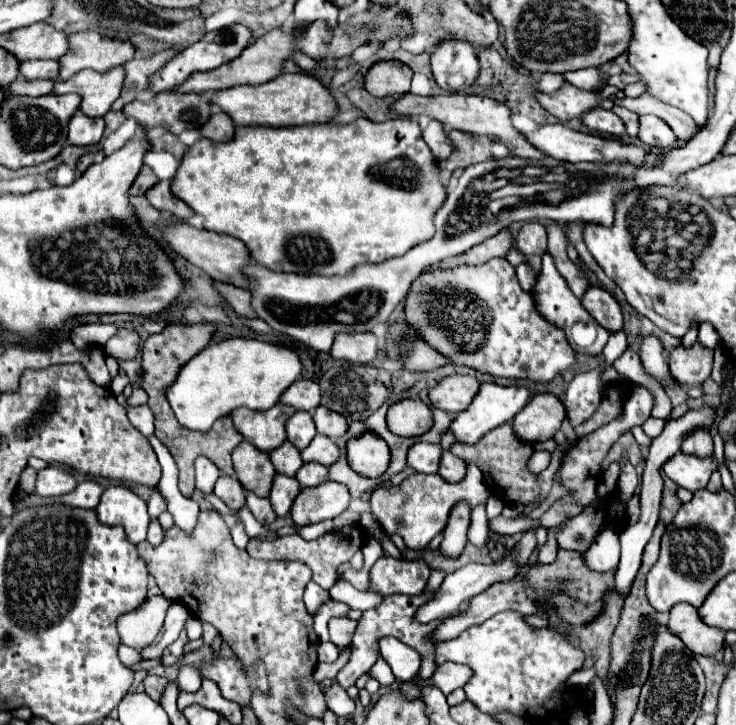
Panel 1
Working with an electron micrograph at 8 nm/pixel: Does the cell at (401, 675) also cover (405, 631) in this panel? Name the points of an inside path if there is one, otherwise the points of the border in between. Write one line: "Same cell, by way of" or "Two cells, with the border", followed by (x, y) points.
Two cells, with the border (378, 655), (379, 642), (384, 637), (397, 637), (402, 643), (411, 647), (411, 650), (414, 650), (417, 656), (420, 656), (421, 665), (418, 676)

